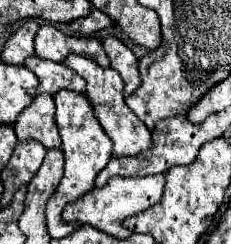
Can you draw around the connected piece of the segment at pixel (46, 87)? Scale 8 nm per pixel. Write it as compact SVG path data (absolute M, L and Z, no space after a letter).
M37 55L29 57L25 61L29 71L33 71L39 77L39 87L30 89L29 94L35 97L42 93L57 93L59 89L73 89L73 91L83 91L85 89L85 79L75 73L73 69L65 67L63 63L47 61Z

